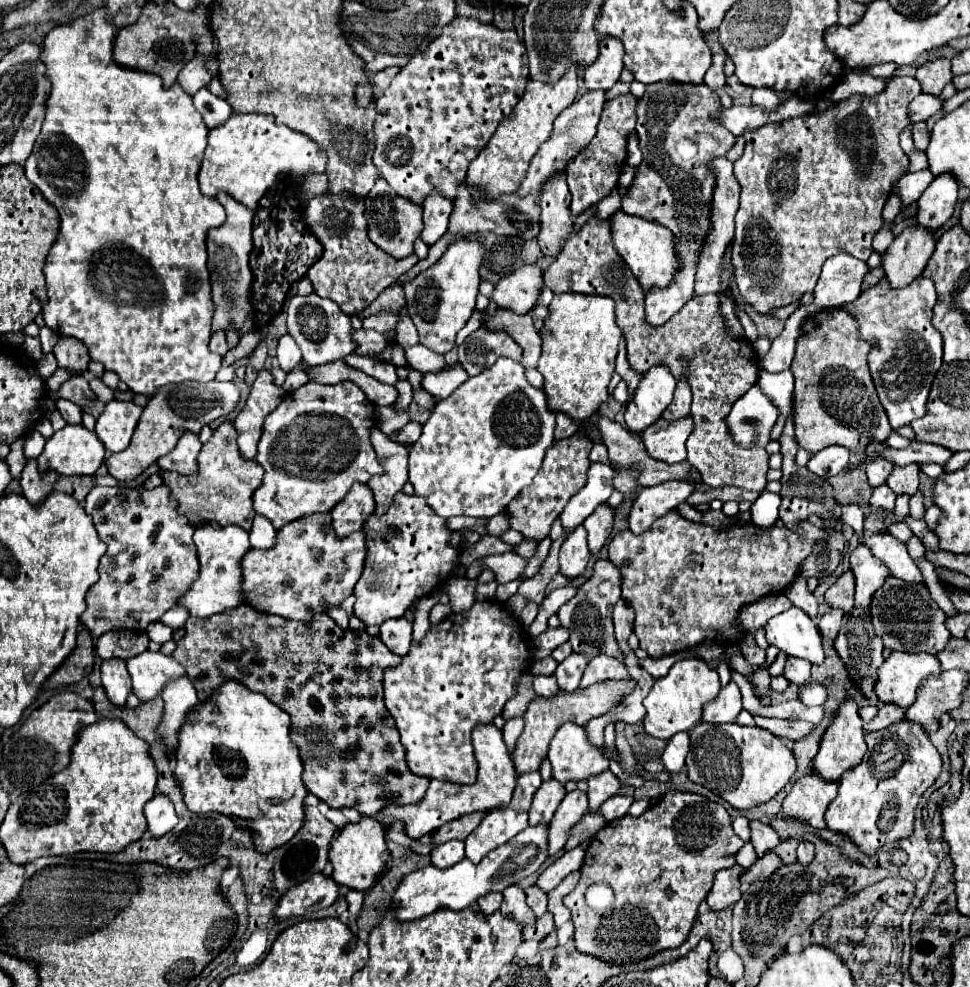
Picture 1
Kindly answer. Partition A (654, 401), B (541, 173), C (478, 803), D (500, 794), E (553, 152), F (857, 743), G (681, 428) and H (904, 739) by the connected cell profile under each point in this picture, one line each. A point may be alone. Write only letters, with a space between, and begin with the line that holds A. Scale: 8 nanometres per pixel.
A
B E
C D
F
G
H

